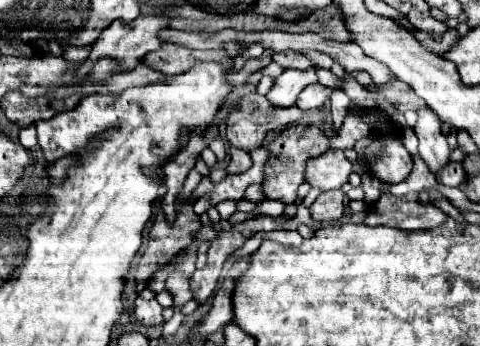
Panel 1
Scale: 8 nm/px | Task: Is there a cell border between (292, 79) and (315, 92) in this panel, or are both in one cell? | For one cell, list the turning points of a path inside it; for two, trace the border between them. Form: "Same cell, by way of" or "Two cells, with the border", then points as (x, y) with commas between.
Two cells, with the border (296, 106), (296, 100), (299, 94), (307, 86), (318, 82)

